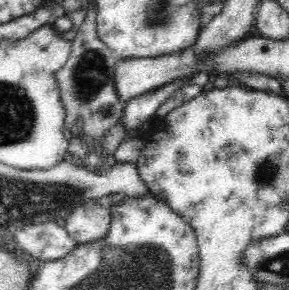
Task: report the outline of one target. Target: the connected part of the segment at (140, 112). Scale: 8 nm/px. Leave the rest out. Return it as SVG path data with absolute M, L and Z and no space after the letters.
M195 72L182 80L177 80L173 83L164 85L146 95L142 95L142 97L139 97L138 99L133 99L128 102L123 113L123 118L121 118L124 128L126 128L126 130L138 129L138 127L142 127L148 119L153 119L160 106L169 98L173 97L173 94L177 90L190 84L194 76L199 73L201 72Z

